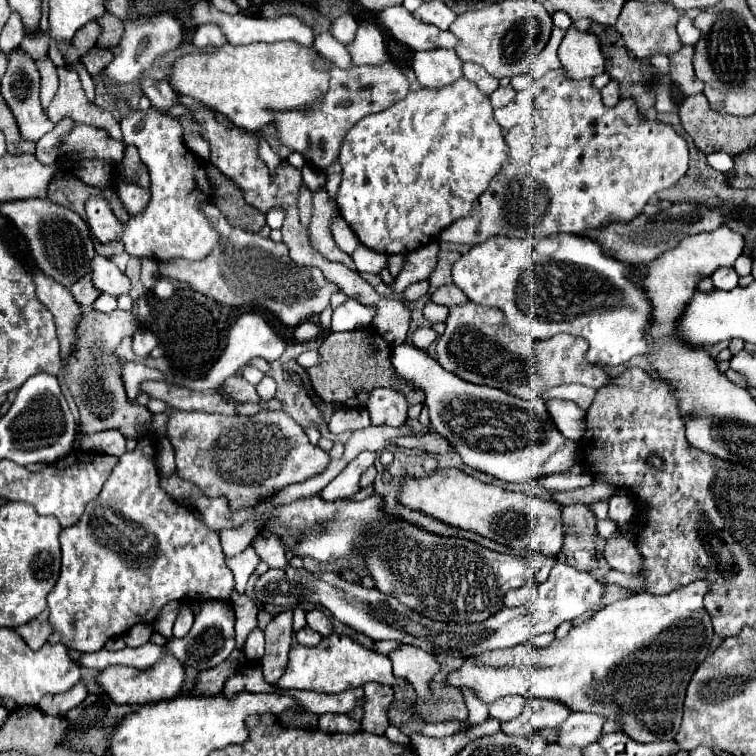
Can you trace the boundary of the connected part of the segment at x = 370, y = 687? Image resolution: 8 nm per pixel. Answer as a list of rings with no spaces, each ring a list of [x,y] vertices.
[[[366,684],[364,698],[366,698],[366,706],[364,706],[362,730],[370,734],[384,734],[388,728],[386,710],[394,698],[394,688],[382,684]]]

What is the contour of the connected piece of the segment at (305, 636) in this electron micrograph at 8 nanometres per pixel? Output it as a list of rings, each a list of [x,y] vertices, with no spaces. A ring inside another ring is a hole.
[[[306,626],[306,628],[302,628],[302,630],[296,632],[296,640],[298,640],[300,644],[304,644],[304,646],[316,646],[316,644],[322,640],[322,636]]]

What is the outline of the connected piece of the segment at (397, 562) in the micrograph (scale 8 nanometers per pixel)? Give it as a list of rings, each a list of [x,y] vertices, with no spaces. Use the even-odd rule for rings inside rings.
[[[320,496],[304,498],[278,508],[266,528],[276,532],[276,526],[280,526],[284,544],[296,546],[294,556],[300,558],[310,556],[318,562],[330,562],[362,550],[378,590],[396,596],[402,604],[438,622],[484,622],[502,608],[502,598],[508,590],[534,582],[534,574],[526,570],[522,558],[496,554],[468,540],[442,538],[384,516],[378,496],[360,502],[324,502]]]

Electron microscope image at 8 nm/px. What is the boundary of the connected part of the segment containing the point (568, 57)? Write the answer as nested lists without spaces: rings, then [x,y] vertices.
[[[568,28],[558,48],[558,58],[564,74],[572,80],[594,78],[602,74],[606,66],[606,58],[600,50],[598,38],[594,34],[578,32],[574,28]]]

